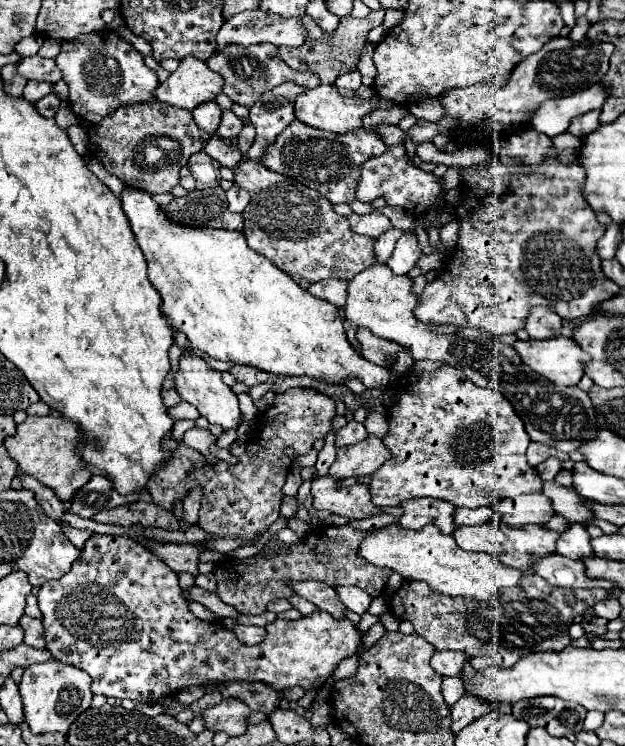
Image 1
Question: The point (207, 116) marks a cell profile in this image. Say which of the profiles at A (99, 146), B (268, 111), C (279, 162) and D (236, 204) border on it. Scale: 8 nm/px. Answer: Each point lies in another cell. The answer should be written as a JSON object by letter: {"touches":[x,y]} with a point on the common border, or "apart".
{"A":{"touches":[197,124]},"B":"apart","C":"apart","D":"apart"}

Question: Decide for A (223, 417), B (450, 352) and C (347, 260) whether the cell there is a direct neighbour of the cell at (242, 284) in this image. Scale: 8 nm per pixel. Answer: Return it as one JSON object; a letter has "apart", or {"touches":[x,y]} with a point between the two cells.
{"A":{"touches":[196,350]},"B":{"touches":[343,316]},"C":{"touches":[267,258]}}

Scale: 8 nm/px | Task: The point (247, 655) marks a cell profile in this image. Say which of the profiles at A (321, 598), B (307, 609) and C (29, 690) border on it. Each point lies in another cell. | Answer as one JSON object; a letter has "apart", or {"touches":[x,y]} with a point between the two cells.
{"A":{"touches":[330,615]},"B":{"touches":[309,615]},"C":{"touches":[80,668]}}

